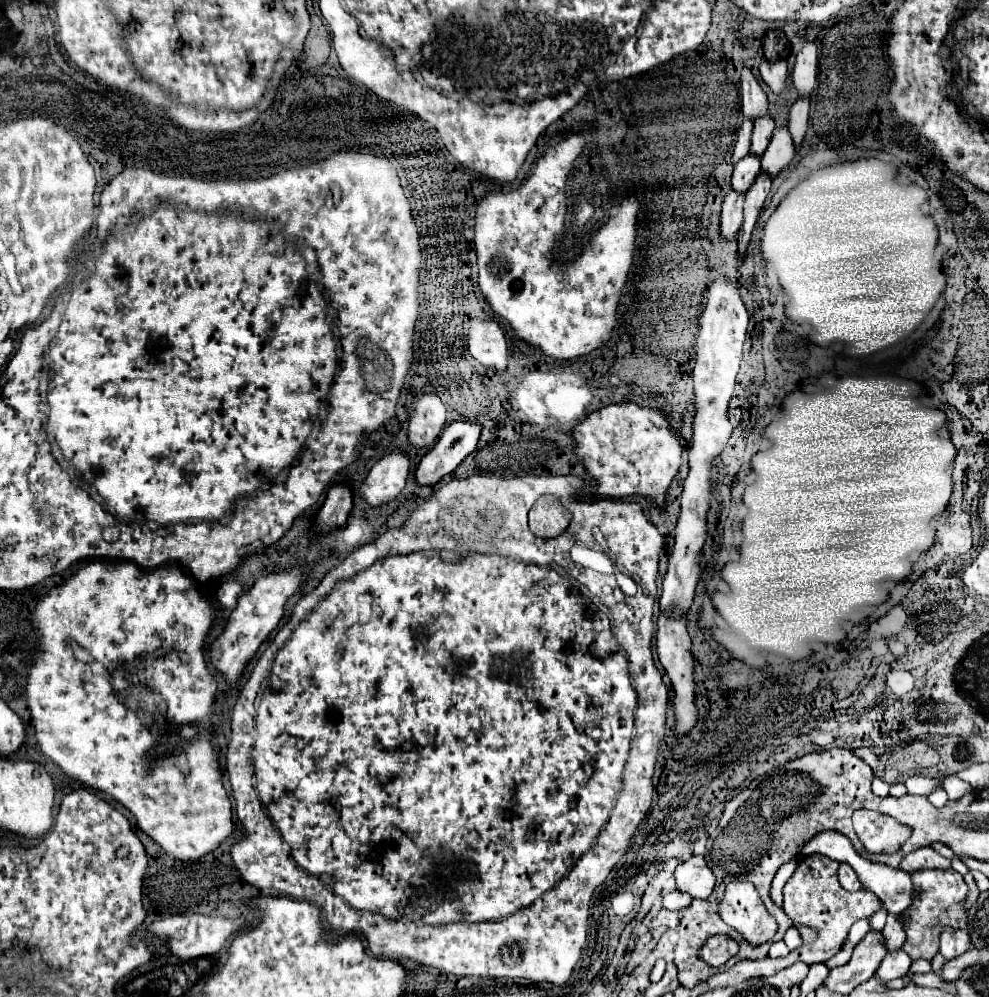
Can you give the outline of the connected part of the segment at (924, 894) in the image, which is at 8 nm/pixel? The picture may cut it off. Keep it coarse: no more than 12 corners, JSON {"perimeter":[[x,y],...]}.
{"perimeter":[[954,869],[910,873],[902,949],[932,961],[944,927],[966,929],[968,887]]}

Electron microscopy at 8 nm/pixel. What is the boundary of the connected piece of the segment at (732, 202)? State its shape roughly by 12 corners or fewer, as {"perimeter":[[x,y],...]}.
{"perimeter":[[730,191],[722,205],[720,233],[732,241],[742,225],[744,195]]}

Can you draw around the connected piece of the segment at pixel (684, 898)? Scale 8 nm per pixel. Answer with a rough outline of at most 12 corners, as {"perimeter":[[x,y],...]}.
{"perimeter":[[682,891],[664,897],[664,907],[682,911],[692,903],[692,897]]}

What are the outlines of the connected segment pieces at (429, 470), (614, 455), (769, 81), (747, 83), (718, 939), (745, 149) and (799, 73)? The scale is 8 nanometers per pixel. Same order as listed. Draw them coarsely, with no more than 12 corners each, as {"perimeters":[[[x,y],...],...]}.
{"perimeters":[[[450,423],[414,473],[436,485],[474,449],[478,423]],[[608,405],[576,425],[596,495],[664,505],[682,461],[664,413]],[[762,61],[760,77],[774,91],[782,93],[788,67],[786,61]],[[742,69],[746,119],[768,115],[768,99],[750,69]],[[718,933],[704,941],[698,957],[720,967],[738,951],[740,943]],[[744,121],[736,133],[732,163],[750,153],[752,121]],[[806,43],[796,55],[792,83],[800,97],[818,85],[818,53]]]}

